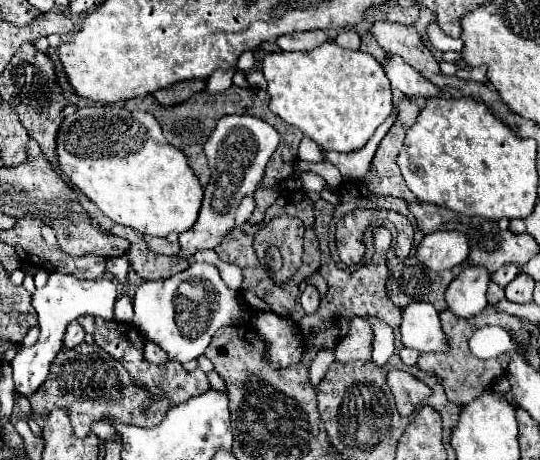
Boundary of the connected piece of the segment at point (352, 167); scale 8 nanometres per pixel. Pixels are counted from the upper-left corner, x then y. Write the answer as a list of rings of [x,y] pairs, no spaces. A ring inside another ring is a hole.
[[[396,115],[388,117],[376,129],[376,133],[370,137],[370,141],[358,151],[350,151],[350,153],[324,151],[324,161],[332,163],[342,173],[342,177],[346,177],[346,179],[362,179],[370,171],[370,163],[374,159],[374,151],[378,149],[382,137],[388,133],[388,129],[394,125],[394,121],[396,121]]]

